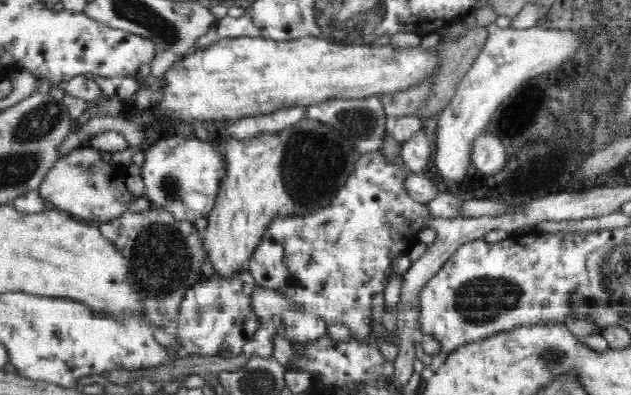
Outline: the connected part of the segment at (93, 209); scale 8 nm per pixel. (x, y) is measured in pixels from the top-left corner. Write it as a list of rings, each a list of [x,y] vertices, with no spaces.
[[[81,146],[63,155],[45,173],[39,185],[40,196],[50,207],[62,210],[74,218],[85,222],[106,222],[120,218],[126,213],[139,213],[152,207],[152,203],[143,197],[134,197],[124,187],[124,177],[128,175],[127,167],[114,169],[114,165],[106,163],[100,157],[101,151],[92,146]]]

